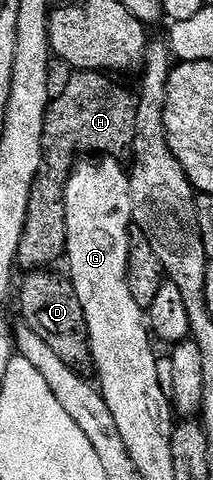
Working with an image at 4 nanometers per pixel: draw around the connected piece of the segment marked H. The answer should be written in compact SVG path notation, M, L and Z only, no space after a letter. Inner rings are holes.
M73 70L70 73L68 81L65 83L60 95L58 94L51 100L50 108L46 111L46 120L44 121L44 137L42 138L42 169L38 172L38 179L34 182L34 188L30 194L30 204L28 205L28 213L26 214L26 224L24 225L24 233L20 237L20 245L18 246L18 261L17 266L23 267L23 272L29 273L39 269L49 268L54 265L58 259L63 258L66 249L66 237L67 237L67 223L66 223L66 205L65 205L65 189L67 183L67 177L70 176L73 171L74 164L79 160L79 157L86 157L89 155L101 155L104 157L120 157L121 154L126 151L129 152L135 141L136 131L136 105L137 98L132 91L128 91L126 88L114 83L107 74L99 71L80 71Z

